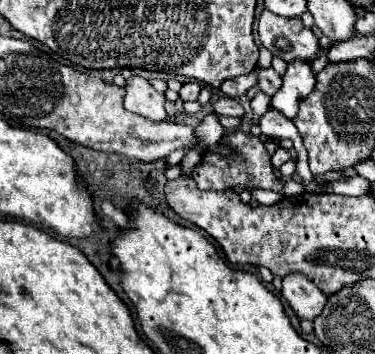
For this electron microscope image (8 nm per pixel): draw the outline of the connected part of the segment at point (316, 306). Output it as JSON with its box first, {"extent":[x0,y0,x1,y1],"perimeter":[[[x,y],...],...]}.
{"extent":[281,274,327,320],"perimeter":[[[299,274],[283,278],[281,294],[295,310],[299,320],[315,320],[315,316],[321,314],[327,302],[327,296],[323,296],[323,292],[319,292],[319,288],[311,280],[307,280],[307,276]]]}

